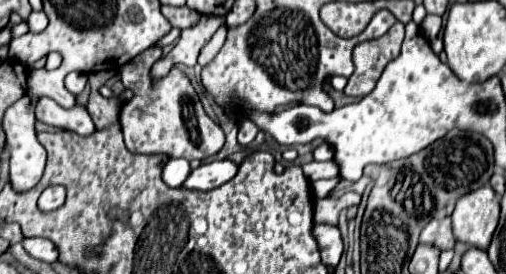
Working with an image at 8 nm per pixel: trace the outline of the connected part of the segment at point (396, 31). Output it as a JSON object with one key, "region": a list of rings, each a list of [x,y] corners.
{"region":[[[396,22],[384,36],[368,42],[360,42],[354,48],[354,74],[348,78],[344,88],[346,96],[366,96],[376,86],[380,72],[388,60],[394,60],[400,54],[404,38],[404,24]]]}

